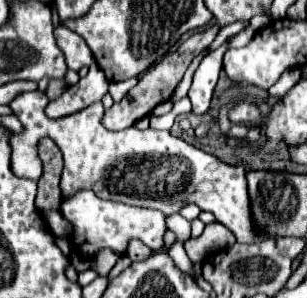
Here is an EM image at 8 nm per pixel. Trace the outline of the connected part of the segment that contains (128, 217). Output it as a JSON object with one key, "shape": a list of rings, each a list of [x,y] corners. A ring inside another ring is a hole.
{"shape":[[[80,190],[72,198],[62,200],[60,212],[68,222],[74,224],[72,242],[76,250],[84,254],[84,258],[92,258],[102,248],[112,248],[118,254],[124,254],[128,240],[132,238],[140,238],[152,250],[162,248],[162,236],[166,232],[166,222],[164,222],[164,214],[158,210],[146,210],[146,208],[126,206],[122,202],[102,200],[90,190]]]}

